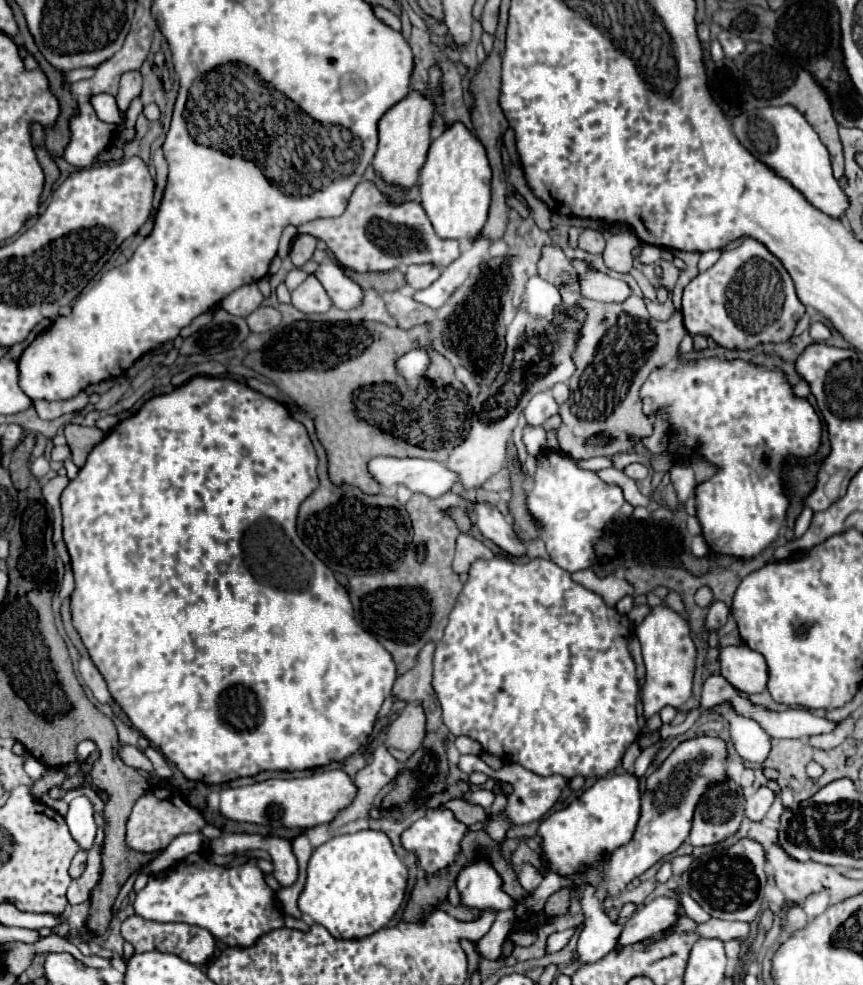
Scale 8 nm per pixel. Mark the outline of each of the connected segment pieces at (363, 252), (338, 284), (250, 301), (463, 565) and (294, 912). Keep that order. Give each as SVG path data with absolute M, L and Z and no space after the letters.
M362 180L342 216L338 218L318 218L298 226L298 232L310 234L318 240L324 240L328 250L336 260L356 272L390 272L400 266L410 264L438 264L448 266L460 254L458 240L440 238L424 208L416 202L390 204L390 200L376 188L374 182Z
M334 260L322 262L318 266L318 270L314 272L314 276L320 280L324 290L332 298L334 306L338 306L340 310L356 308L362 302L360 300L362 298L362 288L358 288L358 284L352 282Z
M248 284L248 286L242 286L242 288L234 290L234 292L230 292L230 296L226 296L222 300L222 306L234 316L246 318L250 312L260 308L262 302L264 302L264 296L258 290L258 286L256 284Z
M460 534L458 542L456 542L456 556L454 556L454 562L452 562L454 572L456 574L468 572L470 564L480 560L480 558L482 560L492 560L494 554L482 542L478 542L476 538L472 538L468 534Z
M298 878L290 888L282 888L282 892L276 894L282 910L294 918L302 918L302 912L298 908L298 898L304 890L304 884L306 884L306 878Z

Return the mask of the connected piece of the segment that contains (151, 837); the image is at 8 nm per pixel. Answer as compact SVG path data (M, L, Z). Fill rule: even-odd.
M158 788L158 790L150 790L146 792L146 796L138 798L132 814L128 818L126 824L126 842L130 848L134 850L150 850L150 852L162 852L168 848L168 844L180 836L180 834L188 834L188 832L200 832L204 828L206 820L204 816L194 810L192 806L188 806L178 794L172 794L170 790Z

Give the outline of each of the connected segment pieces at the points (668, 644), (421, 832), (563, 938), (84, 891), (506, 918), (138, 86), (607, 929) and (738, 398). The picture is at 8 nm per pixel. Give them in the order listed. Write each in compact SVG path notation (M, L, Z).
M654 606L650 614L636 628L636 636L642 644L642 656L646 666L646 680L642 684L644 716L658 714L664 706L680 708L692 696L692 680L696 668L696 646L690 636L690 624L676 614L670 606Z
M428 810L424 818L416 820L404 834L402 834L402 846L406 850L416 852L418 856L418 866L426 872L432 874L444 866L448 866L450 862L454 862L456 854L460 852L460 840L466 834L466 826L456 822L452 812L440 812L440 810Z
M570 928L570 930L564 930L564 932L552 934L552 936L548 938L548 942L546 942L546 954L554 954L554 952L566 948L568 942L570 942L570 938L572 938L576 932L578 932L578 928Z
M98 828L93 847L88 851L88 866L84 874L76 880L72 880L68 888L68 900L70 904L80 904L88 900L94 884L98 882L98 876L101 876L101 852L100 846L103 842L104 831Z
M504 910L504 912L496 914L496 922L492 924L490 932L480 942L474 944L474 950L482 960L500 960L502 944L504 944L506 936L510 934L514 920L516 920L516 916L512 910Z
M138 70L124 72L122 78L120 78L120 92L116 96L118 108L126 110L128 104L132 102L132 98L140 96L140 90L142 90L142 74Z
M586 886L584 890L582 910L586 920L578 934L578 960L582 964L594 964L614 948L622 926L614 924L604 914L602 900L596 898L596 890L592 886Z
M698 360L694 364L680 364L676 370L670 366L654 370L644 382L640 396L644 400L644 412L656 414L658 408L666 410L666 418L672 428L678 428L686 436L686 446L690 450L700 450L710 462L720 466L720 472L696 488L696 516L702 526L702 536L708 546L726 556L738 560L752 560L762 550L766 550L778 536L780 522L786 518L788 498L782 488L782 464L788 456L808 456L816 452L820 444L820 418L808 400L792 396L792 388L782 372L750 366L742 360Z

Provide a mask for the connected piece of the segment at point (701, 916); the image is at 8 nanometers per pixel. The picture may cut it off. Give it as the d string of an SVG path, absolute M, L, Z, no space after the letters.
M674 890L674 896L678 896L678 900L682 902L682 908L684 908L684 912L686 912L686 916L690 916L694 922L704 924L704 922L710 920L710 916L708 916L688 894L684 894L682 890Z

